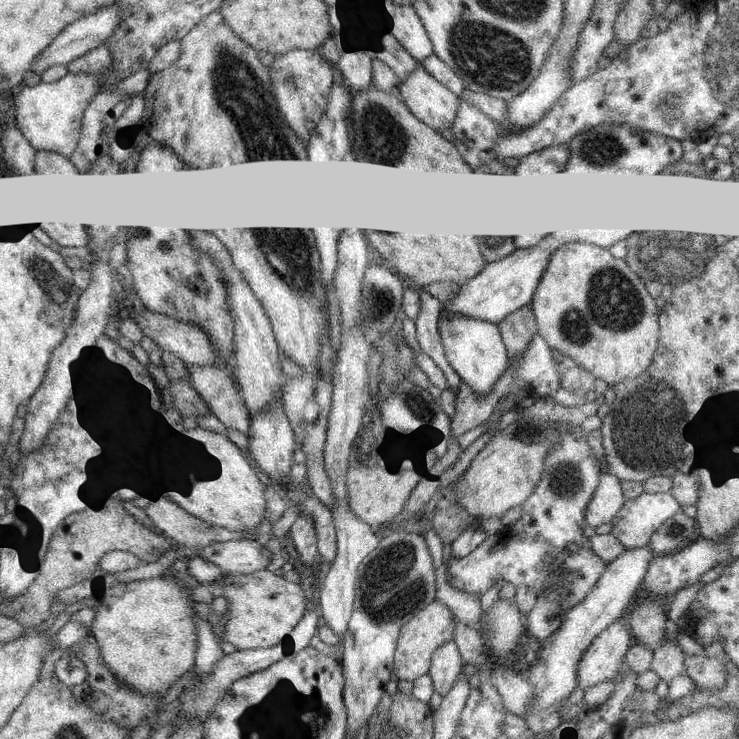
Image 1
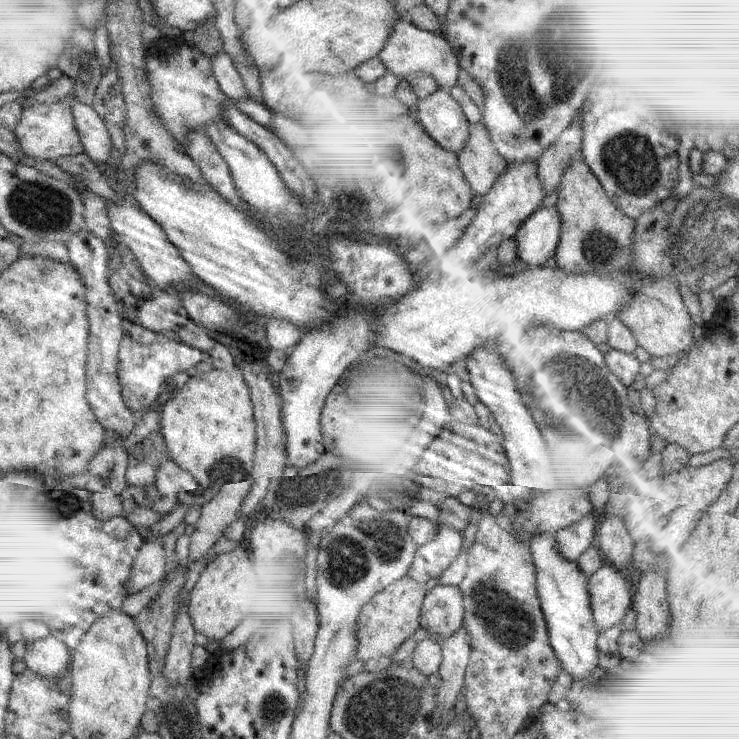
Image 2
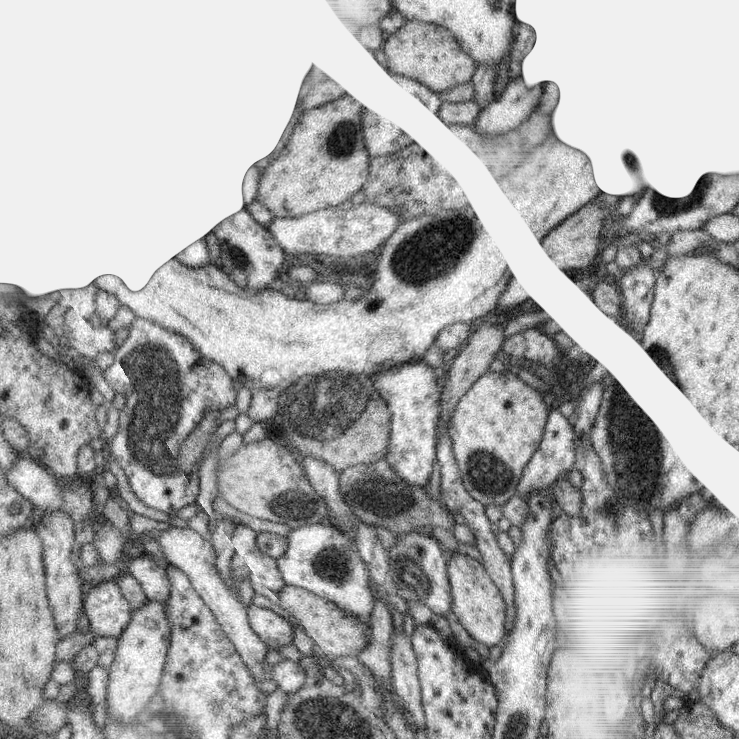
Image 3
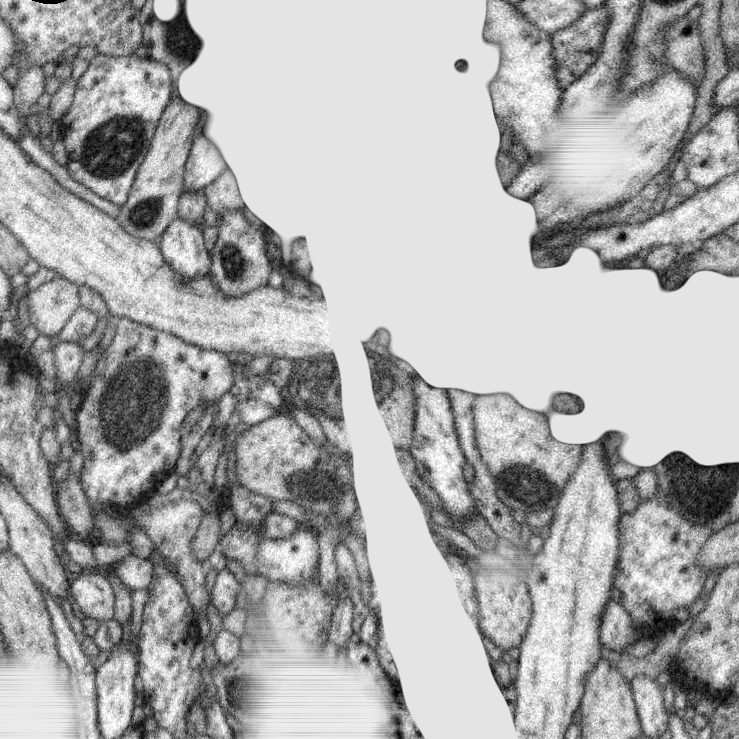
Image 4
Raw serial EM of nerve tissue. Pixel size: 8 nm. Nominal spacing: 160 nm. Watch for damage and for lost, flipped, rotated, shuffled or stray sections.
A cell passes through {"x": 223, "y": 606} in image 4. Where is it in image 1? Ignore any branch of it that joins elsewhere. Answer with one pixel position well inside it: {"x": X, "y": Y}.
{"x": 443, "y": 666}

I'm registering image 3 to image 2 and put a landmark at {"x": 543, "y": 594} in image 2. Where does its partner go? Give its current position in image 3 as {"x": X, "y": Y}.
{"x": 171, "y": 615}

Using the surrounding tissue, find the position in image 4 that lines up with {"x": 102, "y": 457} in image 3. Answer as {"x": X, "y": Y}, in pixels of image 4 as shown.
{"x": 69, "y": 450}

